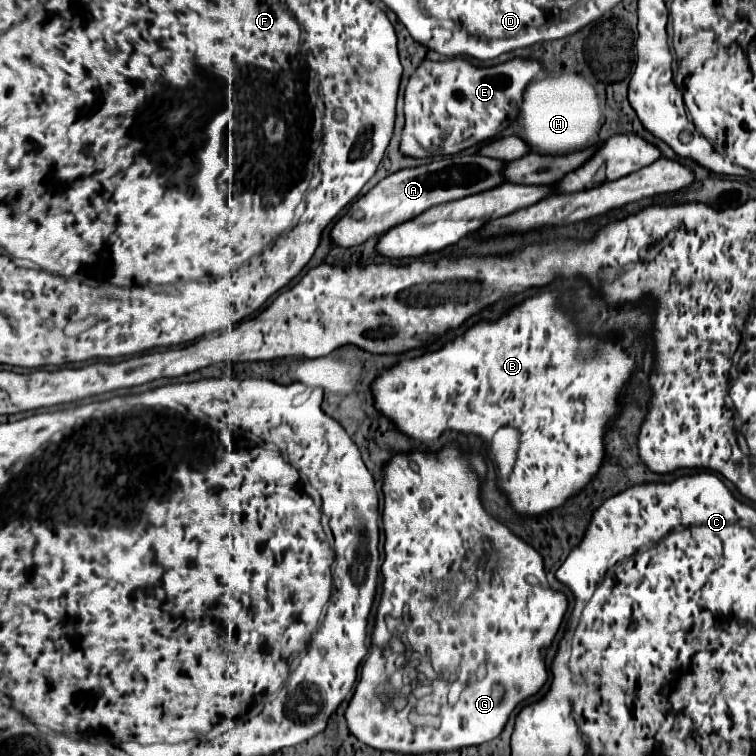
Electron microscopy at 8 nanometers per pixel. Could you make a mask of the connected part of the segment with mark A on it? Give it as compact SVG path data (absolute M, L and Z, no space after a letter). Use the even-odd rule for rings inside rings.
M447 156L443 160L415 166L415 168L403 168L395 174L389 174L383 178L375 188L371 188L365 196L357 198L355 208L365 212L363 220L351 220L347 214L339 218L331 230L331 242L335 246L351 248L367 242L373 236L385 234L389 228L413 220L427 208L435 204L443 204L449 200L459 200L489 188L495 188L497 182L497 170L501 170L501 162L485 156Z

